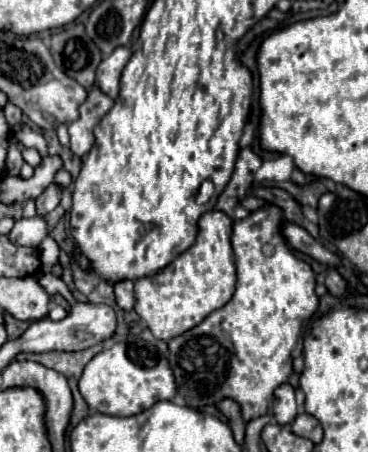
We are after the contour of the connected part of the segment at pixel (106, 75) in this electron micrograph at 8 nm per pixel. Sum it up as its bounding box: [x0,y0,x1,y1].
[96,47,132,99]

